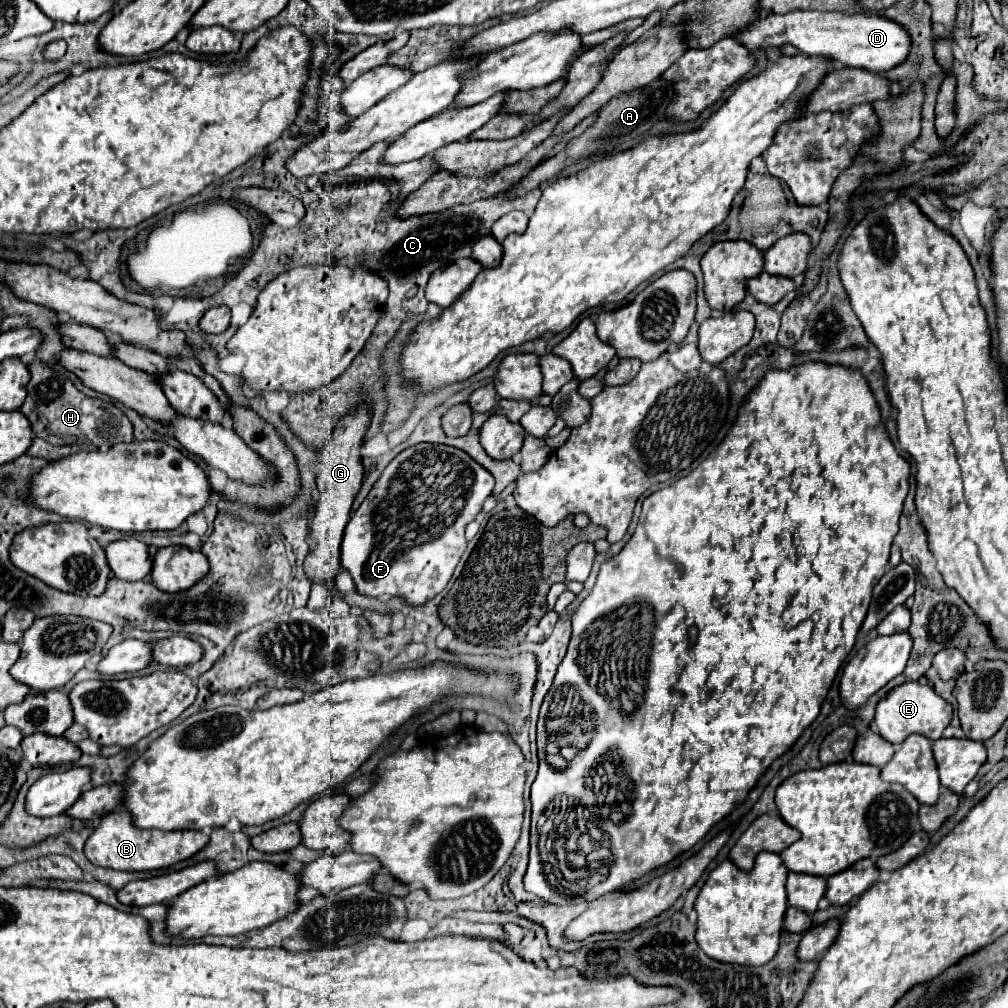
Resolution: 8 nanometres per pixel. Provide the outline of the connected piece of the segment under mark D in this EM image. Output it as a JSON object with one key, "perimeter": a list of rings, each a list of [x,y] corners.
{"perimeter":[[[796,10],[788,14],[768,14],[760,16],[756,24],[748,26],[736,38],[750,50],[754,48],[768,48],[790,42],[800,52],[808,56],[824,56],[842,62],[844,66],[866,68],[876,74],[886,74],[898,64],[902,64],[912,48],[910,32],[890,20],[888,16],[878,14],[844,14],[844,12],[810,12],[810,10]]]}

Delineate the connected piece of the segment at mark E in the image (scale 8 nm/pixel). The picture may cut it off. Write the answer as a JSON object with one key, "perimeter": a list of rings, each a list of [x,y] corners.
{"perimeter":[[[904,682],[896,686],[886,698],[882,698],[876,706],[876,716],[874,722],[878,726],[880,736],[892,744],[900,744],[906,740],[910,734],[922,734],[930,740],[942,738],[942,730],[950,724],[952,720],[952,706],[942,700],[932,686],[920,686],[918,682]]]}

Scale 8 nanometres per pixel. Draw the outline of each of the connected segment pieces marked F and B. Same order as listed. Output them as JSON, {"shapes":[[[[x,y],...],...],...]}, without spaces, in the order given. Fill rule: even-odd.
{"shapes":[[[[416,444],[402,450],[382,472],[368,498],[352,514],[340,550],[340,564],[352,574],[356,590],[370,598],[402,596],[418,606],[434,598],[448,584],[460,556],[466,550],[464,528],[482,510],[484,500],[492,494],[494,480],[486,468],[464,454],[460,448],[446,444]]],[[[118,810],[110,812],[104,818],[100,818],[100,824],[94,828],[92,836],[88,838],[88,844],[84,846],[84,854],[88,860],[96,866],[108,866],[114,870],[158,870],[168,868],[180,860],[190,858],[200,848],[208,844],[208,834],[202,830],[142,830],[128,820],[128,812]]]]}

